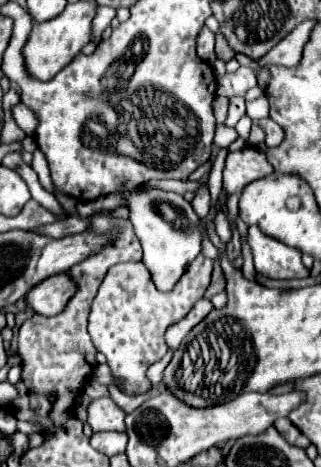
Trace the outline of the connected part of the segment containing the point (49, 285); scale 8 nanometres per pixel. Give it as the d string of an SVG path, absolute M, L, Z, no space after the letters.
M60 272L60 274L54 274L50 278L46 278L44 282L38 282L38 286L28 290L24 300L26 300L26 306L34 314L56 316L64 310L68 298L72 294L74 294L72 280L68 278L68 274Z

